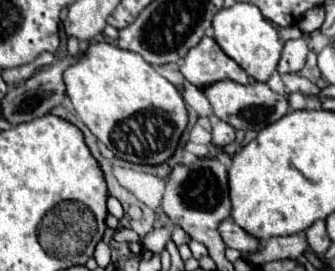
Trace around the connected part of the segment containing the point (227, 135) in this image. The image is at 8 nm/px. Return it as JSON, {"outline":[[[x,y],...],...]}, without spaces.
{"outline":[[[216,121],[216,125],[212,127],[212,141],[216,147],[226,147],[234,141],[236,129],[224,121]]]}

